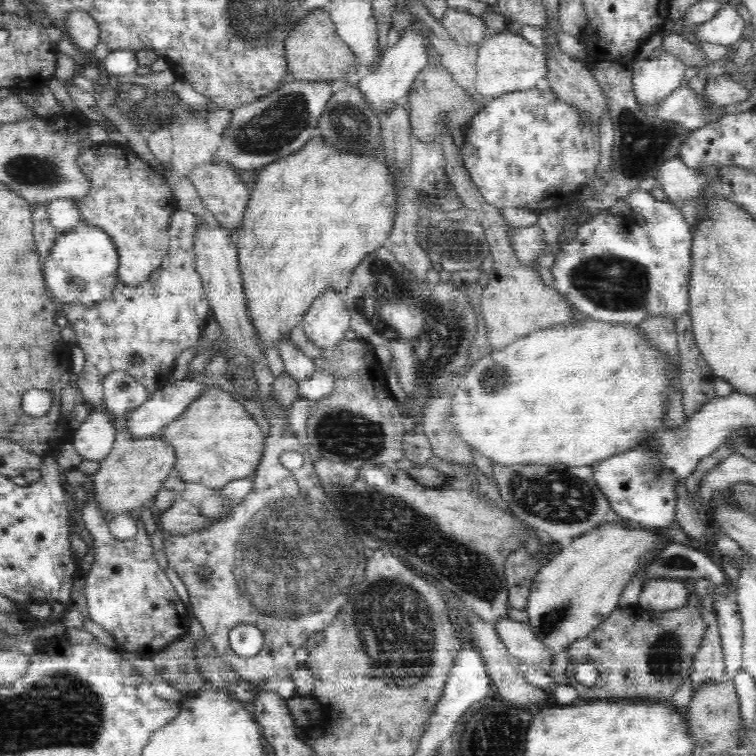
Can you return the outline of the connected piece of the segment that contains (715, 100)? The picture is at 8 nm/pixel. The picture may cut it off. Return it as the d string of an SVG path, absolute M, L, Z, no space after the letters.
M724 75L716 78L708 76L703 94L710 104L726 108L731 108L750 97L750 91L744 84L738 84L736 80L725 78Z

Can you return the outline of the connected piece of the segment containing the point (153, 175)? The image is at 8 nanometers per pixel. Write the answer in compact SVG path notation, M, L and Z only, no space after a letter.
M96 143L81 152L77 163L90 180L90 192L82 198L75 199L82 222L97 226L110 235L119 256L116 273L120 282L136 286L146 281L167 256L169 248L167 228L176 208L173 191L163 176L158 171L154 172L154 167L138 157L127 144Z

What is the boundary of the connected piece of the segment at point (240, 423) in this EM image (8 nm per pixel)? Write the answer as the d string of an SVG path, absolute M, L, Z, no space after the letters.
M216 385L202 391L159 434L173 445L178 477L216 490L237 478L254 476L265 450L264 433L253 417L232 393Z

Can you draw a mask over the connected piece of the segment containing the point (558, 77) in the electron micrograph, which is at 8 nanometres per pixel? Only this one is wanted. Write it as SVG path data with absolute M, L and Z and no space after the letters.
M548 47L546 50L547 60L547 81L551 90L556 92L565 102L572 103L574 108L580 111L586 111L590 115L590 122L602 122L602 116L609 111L607 98L604 95L597 81L592 76L591 67L586 64L585 60L576 61L566 57L559 47Z

